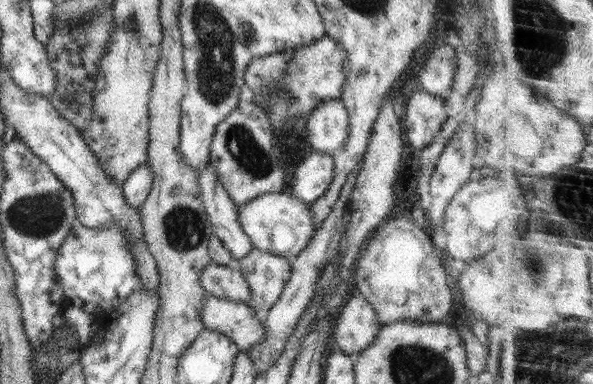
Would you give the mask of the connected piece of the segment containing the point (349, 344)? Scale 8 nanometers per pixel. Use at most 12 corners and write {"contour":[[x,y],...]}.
{"contour":[[362,295],[347,298],[332,341],[350,356],[368,347],[381,322]]}

